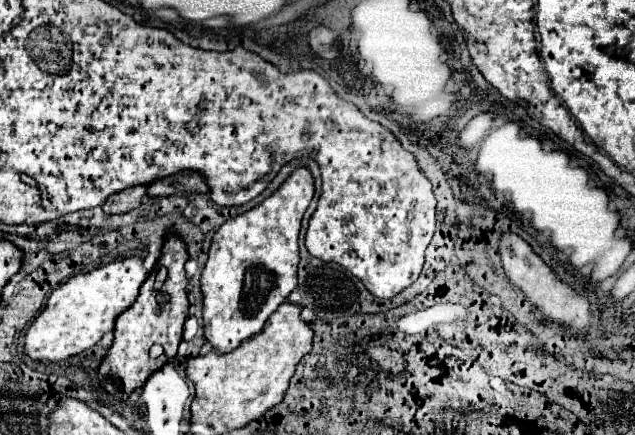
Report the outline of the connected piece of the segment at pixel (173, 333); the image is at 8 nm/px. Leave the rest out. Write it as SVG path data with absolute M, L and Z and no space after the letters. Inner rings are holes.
M166 234L164 244L162 244L162 258L158 260L158 266L166 266L168 270L164 284L156 288L158 270L154 268L148 280L142 284L140 294L134 300L134 304L126 312L122 312L122 316L118 316L116 320L116 328L114 328L116 338L100 366L100 374L116 378L124 386L126 394L130 394L136 388L142 388L150 372L162 368L170 358L176 356L178 344L182 340L182 328L184 328L184 322L188 318L188 308L190 308L188 292L186 292L188 276L184 270L186 260L188 260L188 252L186 252L184 240L178 234ZM154 344L162 344L164 348L164 354L158 358L150 358L150 348Z

